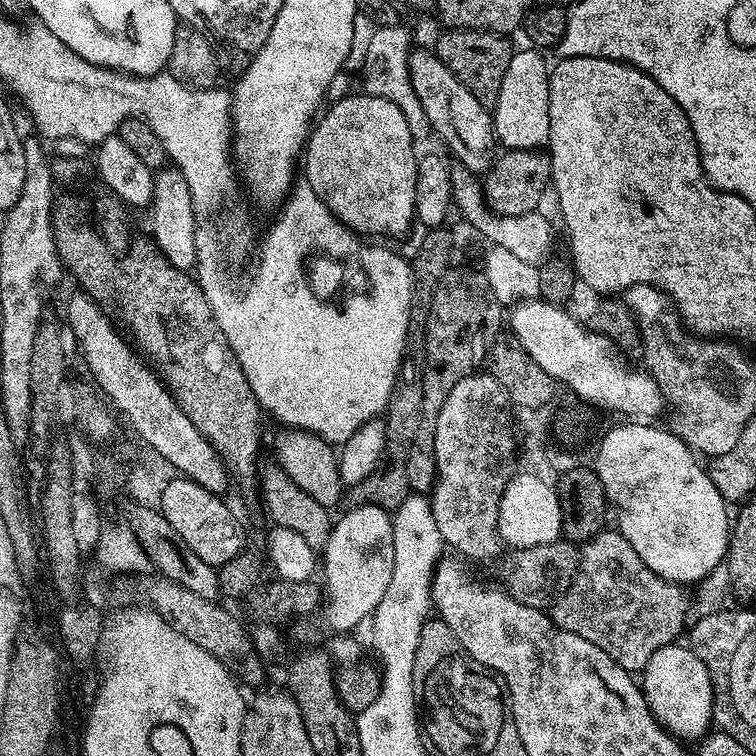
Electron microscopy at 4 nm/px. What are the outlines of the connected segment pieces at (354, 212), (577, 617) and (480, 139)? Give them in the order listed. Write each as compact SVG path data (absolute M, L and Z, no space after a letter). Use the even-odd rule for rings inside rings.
M351 94L345 97L344 100L338 101L327 109L329 112L324 117L321 115L315 121L314 127L308 133L308 143L302 153L302 176L309 186L314 190L314 194L318 194L318 198L322 198L322 202L326 202L336 219L340 223L351 228L353 232L364 238L380 238L376 236L400 236L407 237L410 229L413 227L412 215L415 214L421 225L425 229L441 227L445 222L444 219L448 216L448 211L453 211L454 205L452 202L452 168L440 156L424 156L416 164L416 148L417 145L412 139L412 131L406 122L406 114L402 114L402 110L398 110L398 106L394 106L394 102L386 102L386 98L374 98L373 96L365 96L363 94Z
M605 530L580 548L580 569L572 585L556 597L550 615L562 630L594 642L618 666L640 674L654 650L677 643L676 635L685 631L688 596L684 592L681 585L654 574L619 530Z
M418 48L408 53L410 86L414 86L414 94L418 96L418 102L422 102L422 110L426 110L426 118L430 122L432 132L444 139L445 146L460 159L457 161L463 167L469 168L471 172L477 174L489 171L498 155L498 147L496 148L498 128L494 123L493 113L485 104L478 102L478 98L474 98L474 94L470 94L470 90L466 90L466 86L462 86L462 82L458 82L458 78L454 78L451 70L436 55L430 54L429 49L427 52L424 48Z

